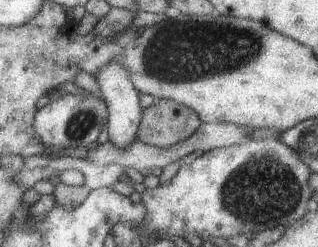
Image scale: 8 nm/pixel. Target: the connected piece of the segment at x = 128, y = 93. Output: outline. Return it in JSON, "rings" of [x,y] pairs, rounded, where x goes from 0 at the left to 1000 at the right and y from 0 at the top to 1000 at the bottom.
{"rings":[[[343,251],[296,304],[330,409],[343,421],[346,482],[340,502],[343,571],[374,599],[399,599],[434,563],[437,518],[456,441],[443,429],[443,372],[418,340],[412,291],[381,251]]]}

